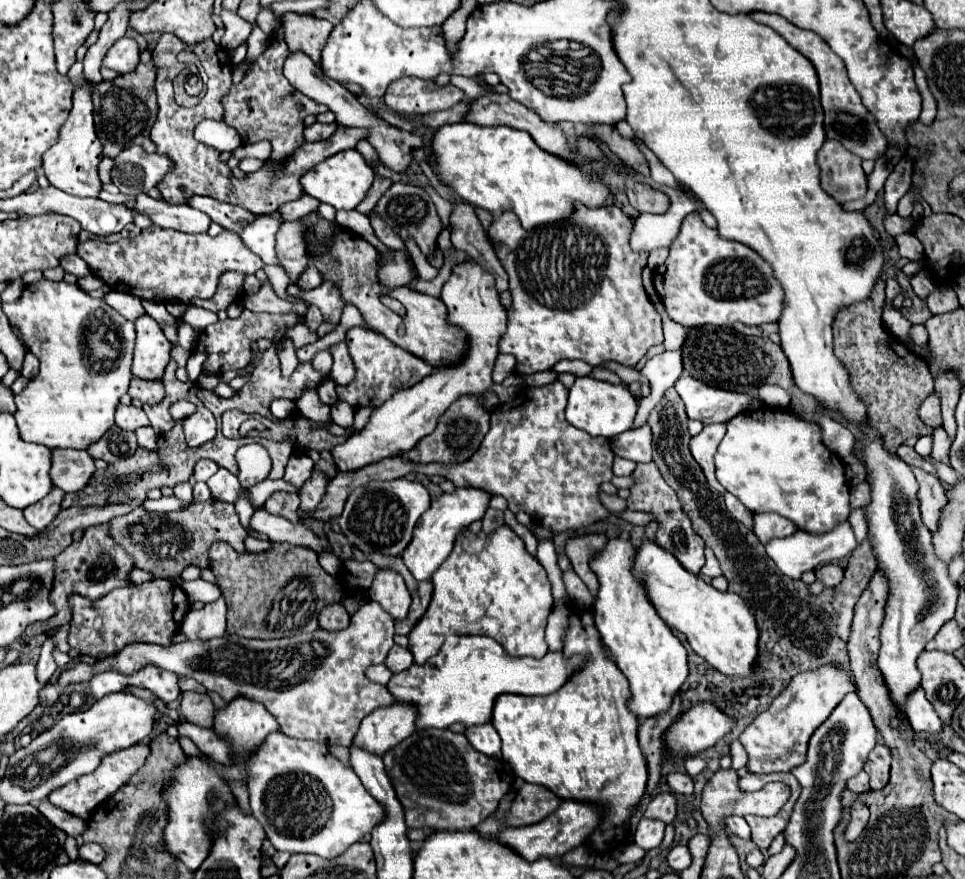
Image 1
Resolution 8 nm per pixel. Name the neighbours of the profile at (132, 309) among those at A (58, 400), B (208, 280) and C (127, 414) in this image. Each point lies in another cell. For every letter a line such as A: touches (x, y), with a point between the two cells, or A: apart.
A: touches (117, 311)
B: touches (128, 293)
C: apart

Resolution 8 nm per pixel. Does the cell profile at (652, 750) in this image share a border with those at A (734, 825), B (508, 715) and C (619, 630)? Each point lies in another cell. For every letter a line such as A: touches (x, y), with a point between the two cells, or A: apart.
A: apart
B: touches (642, 751)
C: touches (662, 711)

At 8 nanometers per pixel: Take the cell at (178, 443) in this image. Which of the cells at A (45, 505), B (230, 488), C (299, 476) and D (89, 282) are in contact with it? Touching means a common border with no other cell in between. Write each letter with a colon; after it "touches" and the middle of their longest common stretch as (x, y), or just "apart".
A: touches (61, 500)
B: touches (227, 470)
C: touches (286, 464)
D: apart

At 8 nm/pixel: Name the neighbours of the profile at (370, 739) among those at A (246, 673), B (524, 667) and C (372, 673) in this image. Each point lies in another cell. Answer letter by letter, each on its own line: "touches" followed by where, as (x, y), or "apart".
A: touches (367, 714)
B: touches (414, 706)
C: apart

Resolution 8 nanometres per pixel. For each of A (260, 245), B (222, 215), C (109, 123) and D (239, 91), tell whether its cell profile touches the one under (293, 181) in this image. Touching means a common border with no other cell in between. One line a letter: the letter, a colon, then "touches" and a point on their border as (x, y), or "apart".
A: touches (264, 215)
B: touches (224, 201)
C: touches (157, 105)
D: touches (290, 155)

